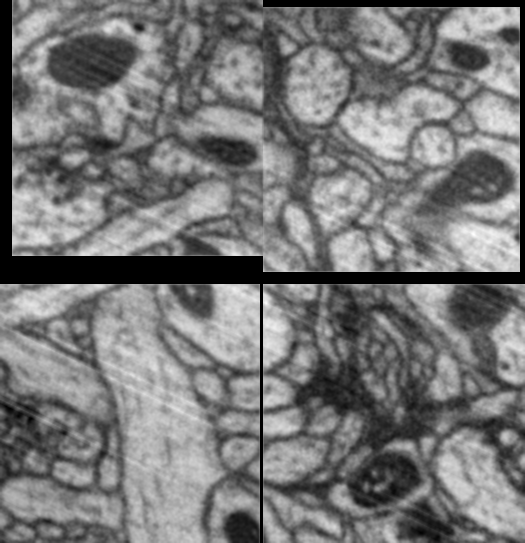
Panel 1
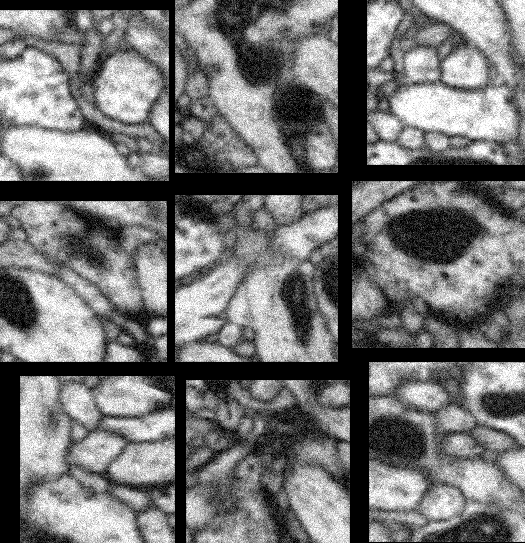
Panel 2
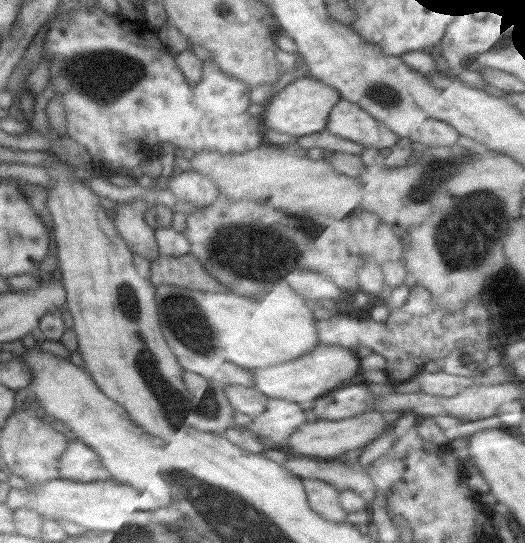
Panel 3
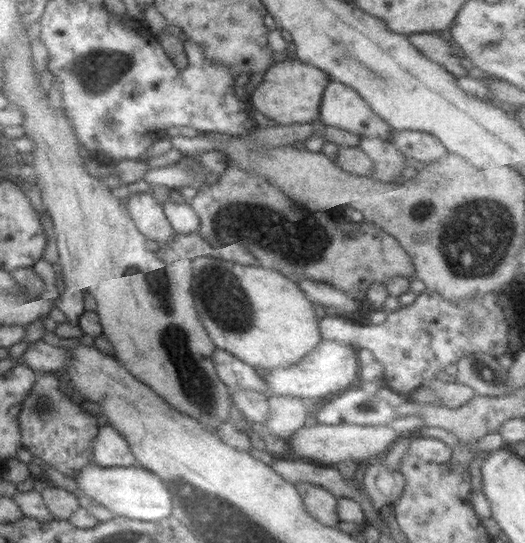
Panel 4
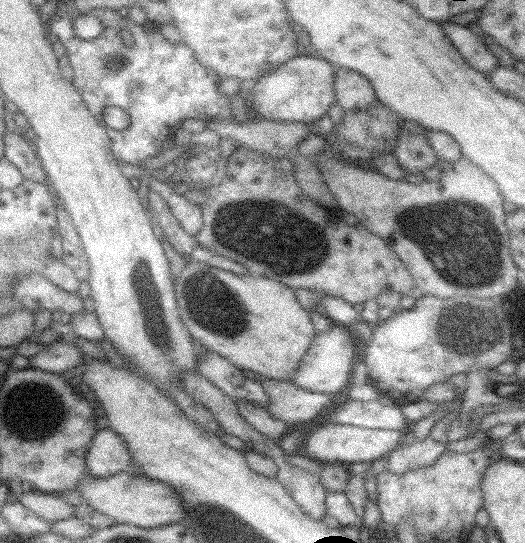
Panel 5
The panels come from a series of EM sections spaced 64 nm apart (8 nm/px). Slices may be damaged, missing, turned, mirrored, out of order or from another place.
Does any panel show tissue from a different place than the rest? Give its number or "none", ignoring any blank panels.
none

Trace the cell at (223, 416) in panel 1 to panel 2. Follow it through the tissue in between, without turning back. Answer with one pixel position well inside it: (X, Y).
(161, 424)

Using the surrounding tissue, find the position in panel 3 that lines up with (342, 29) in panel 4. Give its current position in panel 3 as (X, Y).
(350, 52)

